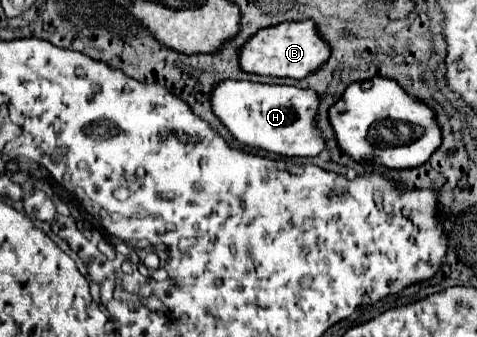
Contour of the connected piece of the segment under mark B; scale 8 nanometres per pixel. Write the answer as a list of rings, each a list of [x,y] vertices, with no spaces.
[[[286,21],[274,27],[260,29],[242,49],[240,49],[240,67],[246,73],[270,75],[270,77],[290,77],[304,79],[312,71],[320,69],[330,57],[330,45],[320,37],[316,23],[306,21]]]

